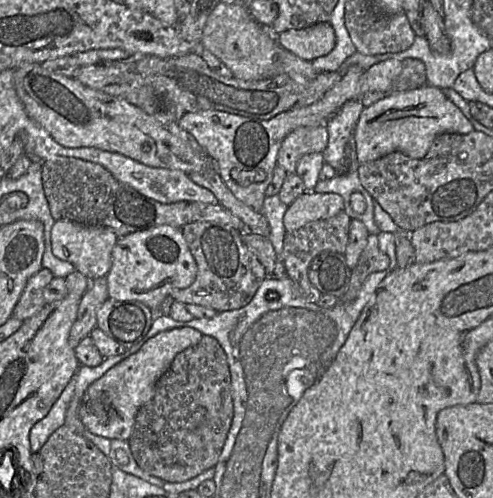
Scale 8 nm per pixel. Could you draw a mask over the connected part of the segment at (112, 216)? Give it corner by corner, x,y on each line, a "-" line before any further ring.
72,157
42,161
42,183
52,217
83,225
112,229
118,236
144,231
161,225
181,228
195,222
191,219
190,202
164,204
141,195
119,182
100,164

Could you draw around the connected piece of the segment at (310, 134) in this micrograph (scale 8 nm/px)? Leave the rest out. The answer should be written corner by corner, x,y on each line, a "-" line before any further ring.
325,125
299,127
290,132
283,140
277,156
277,165
288,173
295,173
297,162
309,153
322,153
328,144

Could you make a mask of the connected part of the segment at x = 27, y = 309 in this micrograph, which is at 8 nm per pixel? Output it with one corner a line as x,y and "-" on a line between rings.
42,268
33,275
27,281
13,310
12,317
24,322
37,314
46,305
43,291
53,278
53,273
46,268

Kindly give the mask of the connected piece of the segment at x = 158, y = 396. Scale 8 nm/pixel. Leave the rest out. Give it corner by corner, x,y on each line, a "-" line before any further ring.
203,335
199,343
178,353
155,385
153,398
135,418
128,439
130,452
148,474
166,482
184,482
214,468
234,415
231,374
219,342

